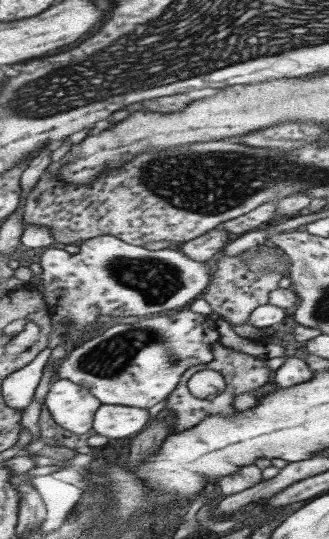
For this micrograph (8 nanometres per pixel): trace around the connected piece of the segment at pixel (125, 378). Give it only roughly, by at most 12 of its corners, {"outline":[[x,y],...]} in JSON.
{"outline":[[188,308],[116,324],[54,378],[148,409],[211,362],[215,321]]}

